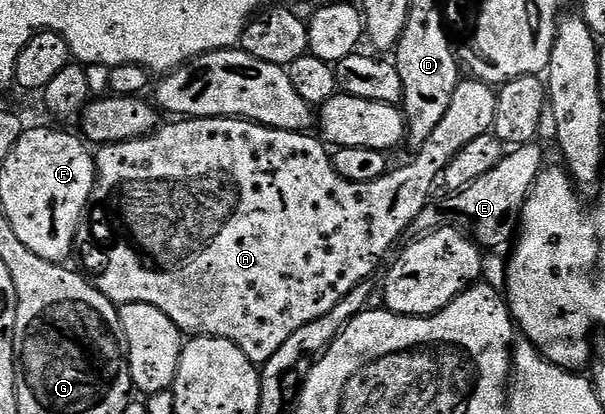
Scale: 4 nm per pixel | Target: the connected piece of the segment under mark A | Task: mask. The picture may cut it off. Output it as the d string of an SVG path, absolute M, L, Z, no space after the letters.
M462 78L451 97L451 105L447 105L443 121L435 125L431 137L427 137L424 145L414 154L417 156L406 167L401 167L398 171L390 170L370 183L356 183L339 177L326 144L316 134L280 131L274 127L265 127L261 123L252 123L250 119L181 117L176 121L169 121L166 127L165 124L158 126L157 130L150 131L141 139L104 144L95 155L97 180L89 198L89 206L77 223L76 254L81 254L81 263L85 266L84 274L88 282L112 303L155 305L163 309L163 313L167 313L167 317L171 317L171 321L175 321L175 325L186 336L213 335L217 339L229 339L239 349L243 349L245 356L253 363L263 364L275 354L279 345L283 345L283 341L287 341L287 337L291 337L291 333L295 333L295 329L303 329L303 325L323 317L323 313L331 313L331 309L335 309L335 305L339 305L339 301L343 301L343 297L347 297L351 289L371 279L370 276L376 273L377 266L386 262L385 254L396 245L405 230L408 232L412 228L421 210L430 203L434 194L433 186L436 183L438 186L455 153L459 153L463 145L471 145L475 137L483 137L492 132L496 104L497 91L490 84L484 83L482 79Z

